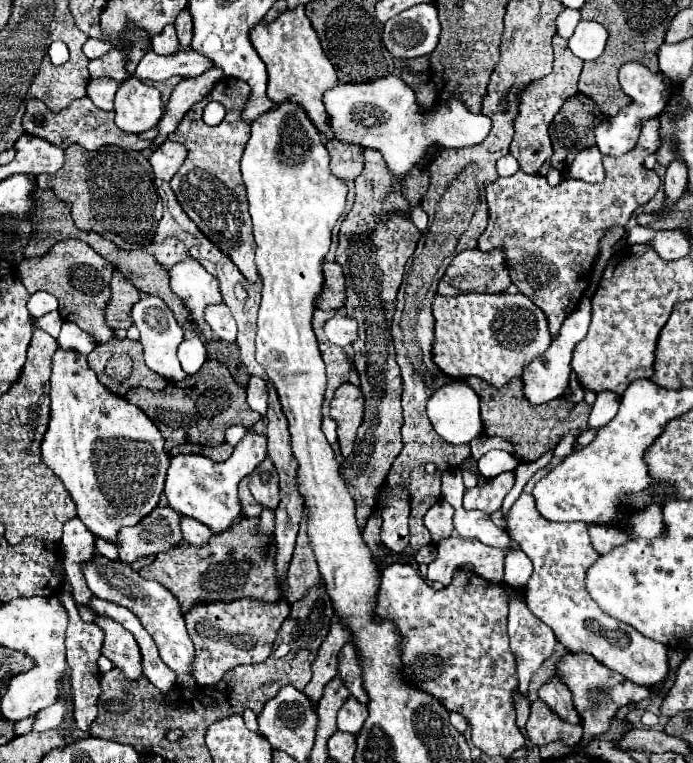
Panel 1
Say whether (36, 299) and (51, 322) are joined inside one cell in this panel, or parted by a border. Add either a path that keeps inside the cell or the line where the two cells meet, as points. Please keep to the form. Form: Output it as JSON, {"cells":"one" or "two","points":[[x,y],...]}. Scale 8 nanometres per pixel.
{"cells":"two","points":[[34,320],[43,317],[45,314],[49,312],[58,310]]}

